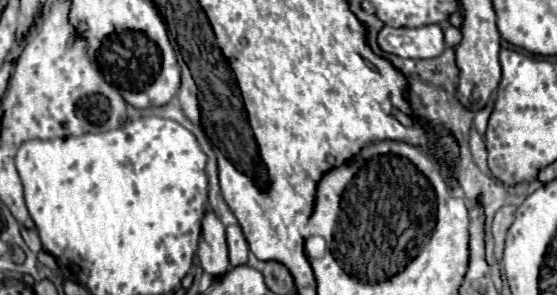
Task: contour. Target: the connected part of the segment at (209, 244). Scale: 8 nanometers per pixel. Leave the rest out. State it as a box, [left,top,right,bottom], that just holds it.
[198,212,230,278]

